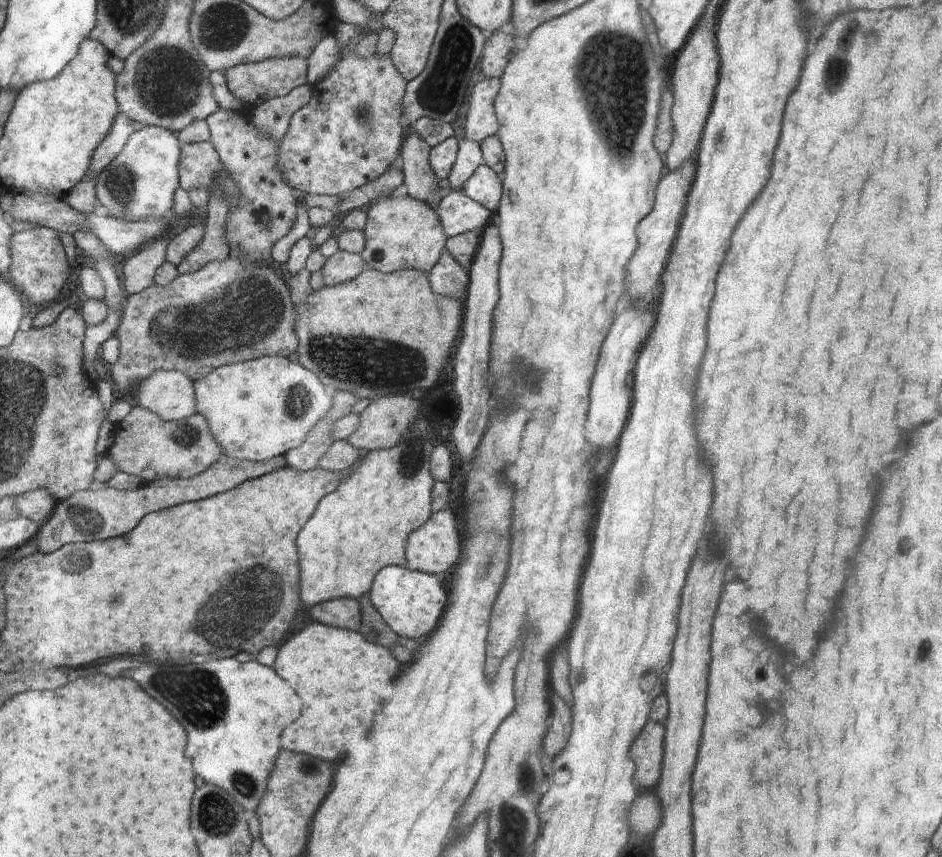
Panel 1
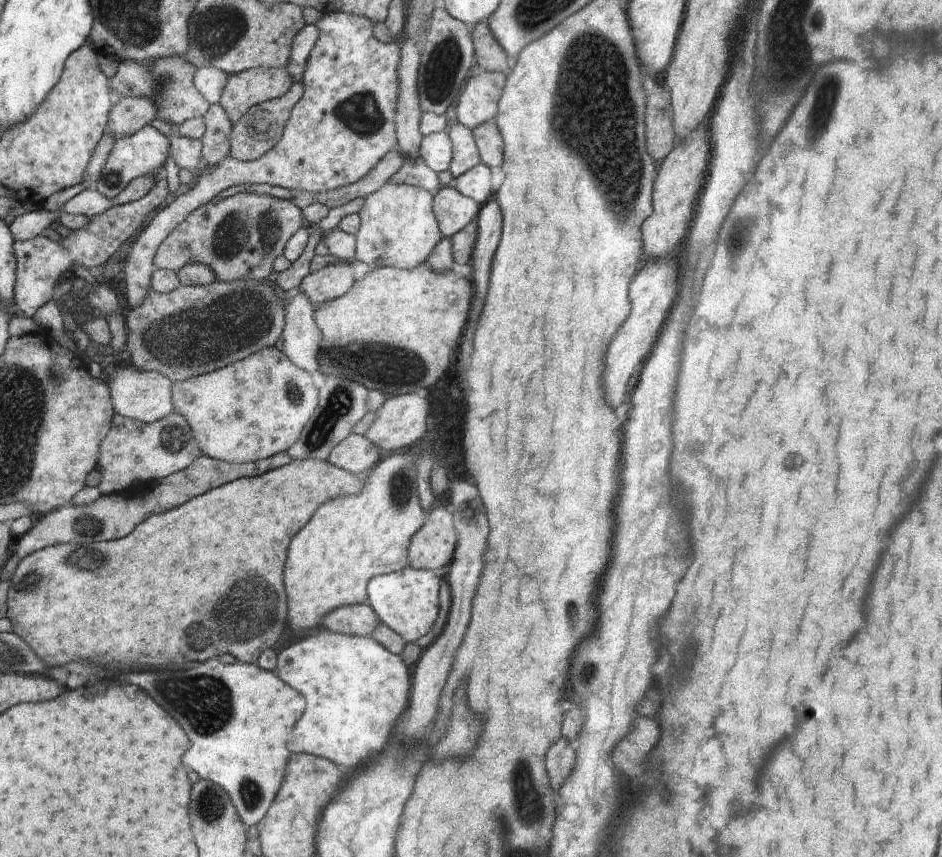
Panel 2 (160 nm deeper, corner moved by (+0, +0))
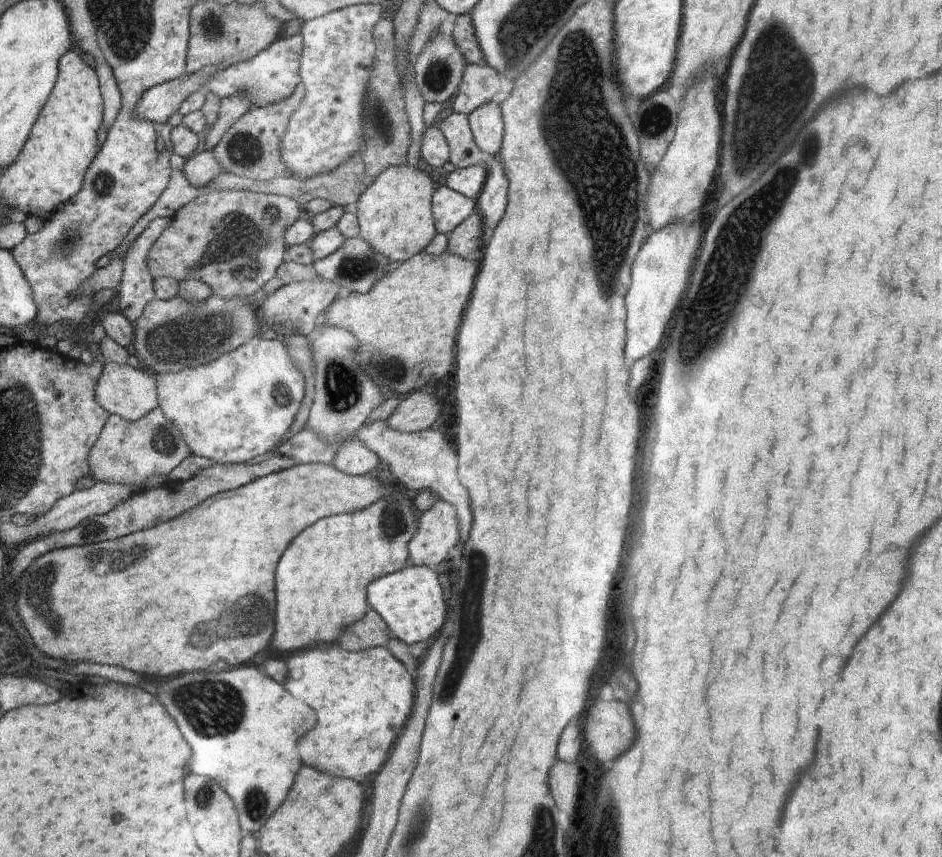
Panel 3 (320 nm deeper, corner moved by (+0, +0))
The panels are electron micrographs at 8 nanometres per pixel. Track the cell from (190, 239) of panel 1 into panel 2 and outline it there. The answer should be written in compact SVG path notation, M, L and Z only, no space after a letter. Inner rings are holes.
M241 192L233 196L207 202L193 210L158 247L153 263L156 269L170 269L175 273L187 264L198 263L213 269L216 280L223 283L237 280L269 282L268 276L274 271L275 258L284 254L286 243L305 224L304 212L292 200L256 193Z

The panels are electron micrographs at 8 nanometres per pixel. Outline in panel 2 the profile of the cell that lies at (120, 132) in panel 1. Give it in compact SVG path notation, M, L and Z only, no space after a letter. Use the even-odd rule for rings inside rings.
M120 96L114 103L113 110L109 112L108 126L115 134L115 140L138 132L142 127L149 125L157 118L157 102L146 97L124 97Z

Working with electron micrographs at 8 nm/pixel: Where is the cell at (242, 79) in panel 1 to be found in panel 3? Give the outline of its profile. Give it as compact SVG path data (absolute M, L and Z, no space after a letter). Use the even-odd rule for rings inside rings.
M250 96L226 97L221 99L217 121L210 127L205 135L205 144L201 150L211 151L222 138L222 135L251 108Z

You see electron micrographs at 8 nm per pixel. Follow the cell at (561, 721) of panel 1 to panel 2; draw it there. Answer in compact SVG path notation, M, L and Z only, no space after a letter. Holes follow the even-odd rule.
M566 737L554 743L546 754L546 770L553 782L555 791L570 776L576 762L577 742L570 742Z

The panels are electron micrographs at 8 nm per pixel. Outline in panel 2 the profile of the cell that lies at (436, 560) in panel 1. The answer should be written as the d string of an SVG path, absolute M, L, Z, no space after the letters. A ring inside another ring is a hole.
M438 502L427 516L426 524L416 532L409 544L410 566L415 569L438 571L453 560L456 531L452 514Z

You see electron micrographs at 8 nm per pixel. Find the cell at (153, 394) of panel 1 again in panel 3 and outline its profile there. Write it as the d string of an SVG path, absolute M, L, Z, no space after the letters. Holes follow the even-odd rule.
M106 363L97 380L96 399L110 415L125 417L127 421L135 421L148 414L157 406L157 383L154 375L147 370L137 370L128 364Z

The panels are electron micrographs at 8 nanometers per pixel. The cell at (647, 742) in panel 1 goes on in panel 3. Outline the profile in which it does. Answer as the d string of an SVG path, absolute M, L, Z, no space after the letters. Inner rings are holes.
M596 699L586 716L583 738L586 740L586 744L590 744L594 756L602 762L605 768L612 767L613 760L617 759L617 756L620 756L634 740L634 722L630 720L628 706L624 702L616 702L614 699Z

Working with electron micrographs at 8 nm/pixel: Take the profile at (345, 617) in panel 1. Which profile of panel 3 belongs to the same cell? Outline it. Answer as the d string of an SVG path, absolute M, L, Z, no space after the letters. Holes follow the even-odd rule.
M370 608L365 618L342 628L338 644L350 651L365 651L374 647L387 647L392 640L392 632L385 619Z

